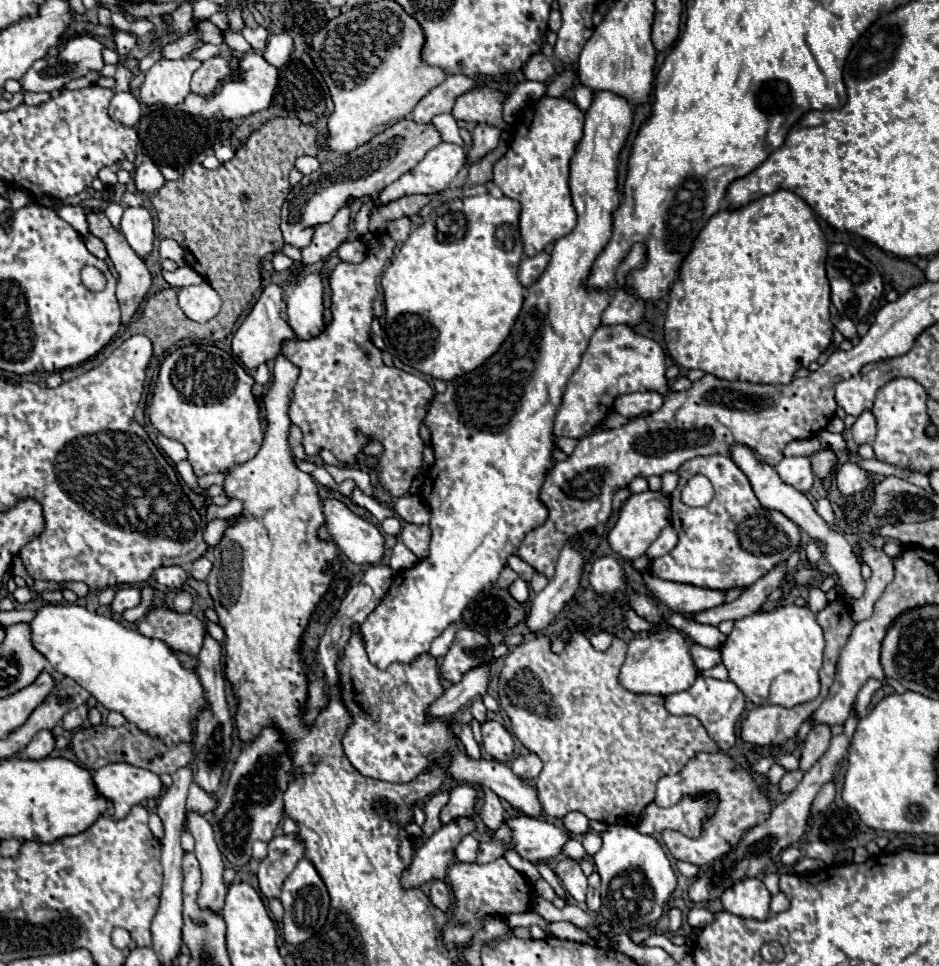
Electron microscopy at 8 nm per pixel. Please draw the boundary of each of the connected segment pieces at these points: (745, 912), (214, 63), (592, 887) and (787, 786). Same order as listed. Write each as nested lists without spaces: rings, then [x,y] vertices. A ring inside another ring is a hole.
[[[759,878],[739,880],[739,884],[731,884],[727,892],[721,896],[721,904],[727,912],[737,914],[741,918],[757,918],[765,920],[769,914],[771,894]]]
[[[225,56],[209,58],[193,74],[191,90],[195,94],[211,94],[213,90],[217,90],[221,86],[221,82],[225,82],[227,78],[231,78],[231,74],[233,74],[233,70],[229,66],[229,58],[225,58]]]
[[[594,871],[591,876],[588,877],[589,889],[587,890],[587,908],[591,912],[599,912],[602,900],[601,900],[601,879],[599,874]]]
[[[793,770],[793,772],[787,772],[783,778],[781,778],[781,782],[779,782],[779,786],[781,786],[781,790],[783,792],[793,792],[795,788],[797,788],[797,784],[799,784],[799,780],[803,778],[803,770]]]

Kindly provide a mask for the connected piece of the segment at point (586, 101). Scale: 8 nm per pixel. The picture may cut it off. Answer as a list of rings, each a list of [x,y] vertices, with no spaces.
[[[577,84],[577,86],[575,86],[575,104],[577,104],[583,112],[591,106],[591,98],[593,98],[591,88],[587,88],[587,86],[583,86],[583,84]]]

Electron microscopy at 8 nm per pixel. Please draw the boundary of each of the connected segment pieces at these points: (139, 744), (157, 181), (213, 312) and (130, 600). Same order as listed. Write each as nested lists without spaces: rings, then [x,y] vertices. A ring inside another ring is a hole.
[[[107,724],[81,728],[71,738],[71,750],[73,750],[77,762],[87,770],[99,770],[107,764],[125,762],[125,764],[135,764],[137,768],[147,768],[159,776],[177,772],[179,768],[187,766],[193,758],[191,742],[169,746],[169,744],[163,744],[163,740],[159,740],[159,736],[151,736],[143,730],[139,730],[135,724],[123,724],[119,728],[111,728]]]
[[[141,162],[133,174],[135,186],[139,192],[157,192],[167,180],[153,162]]]
[[[201,282],[179,290],[179,306],[187,318],[203,324],[219,314],[221,298],[207,282]]]
[[[121,588],[121,590],[115,594],[113,602],[111,602],[111,610],[117,612],[117,614],[123,614],[127,608],[137,606],[137,604],[139,604],[139,598],[141,598],[139,588]]]

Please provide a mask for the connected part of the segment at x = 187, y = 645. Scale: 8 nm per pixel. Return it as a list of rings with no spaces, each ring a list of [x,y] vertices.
[[[167,606],[153,608],[141,622],[137,622],[137,630],[143,636],[155,636],[163,640],[167,646],[179,652],[187,652],[197,656],[203,646],[203,620],[195,614],[177,614]]]

